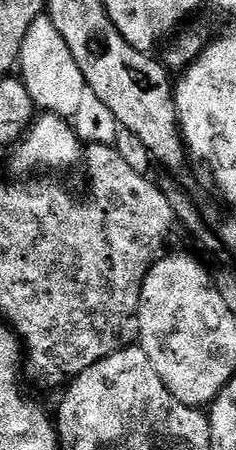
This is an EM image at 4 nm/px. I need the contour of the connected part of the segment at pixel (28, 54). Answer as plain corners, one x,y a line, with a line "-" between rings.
39,16
37,22
29,26
29,34
25,34
25,42
21,46
17,72
29,90
36,109
64,118
77,114
77,106
80,105
81,94
87,89
87,83
81,74
81,66
77,66
69,46
65,46
65,38
61,38
50,16

